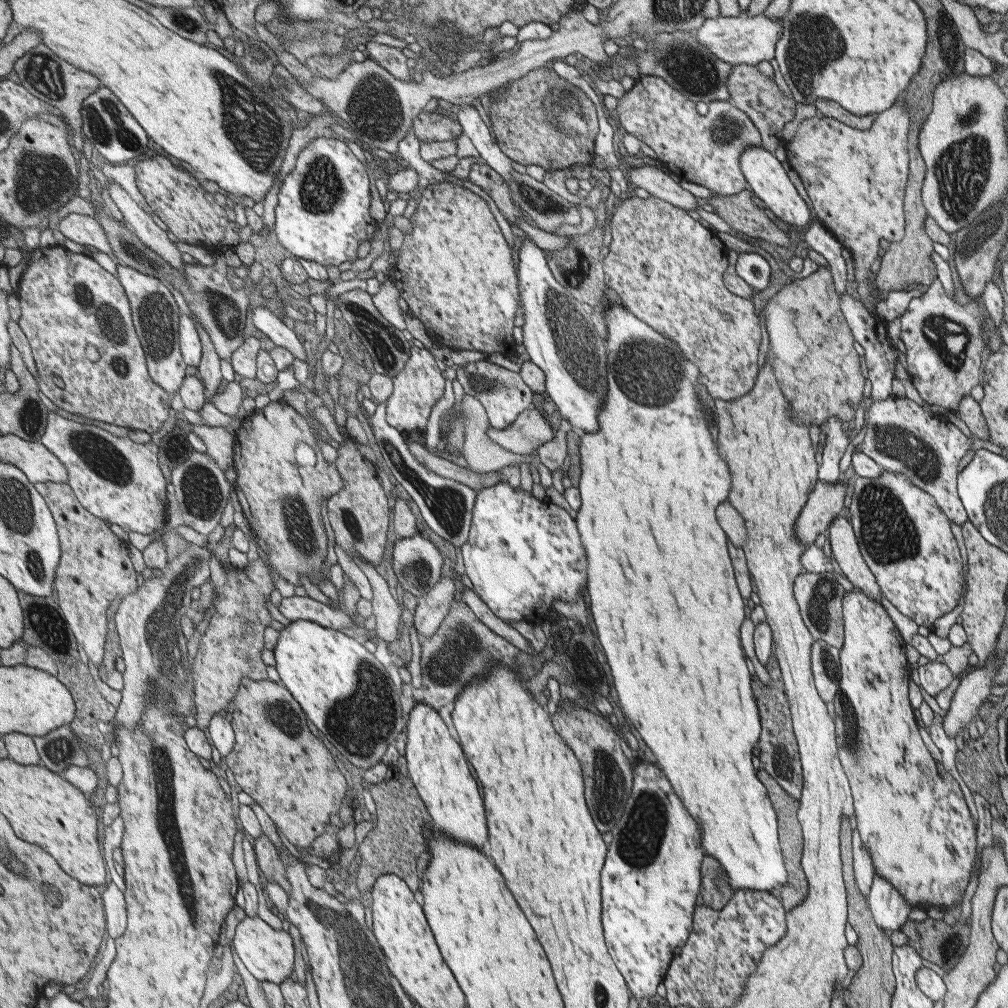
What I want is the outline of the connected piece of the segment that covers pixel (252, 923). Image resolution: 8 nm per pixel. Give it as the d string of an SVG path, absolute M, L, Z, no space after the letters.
M257 915L255 917L245 916L240 921L232 942L234 943L235 953L242 958L245 967L259 981L281 985L291 976L295 966L295 944L293 944L293 938L291 938L289 932L271 928L265 920L261 920Z

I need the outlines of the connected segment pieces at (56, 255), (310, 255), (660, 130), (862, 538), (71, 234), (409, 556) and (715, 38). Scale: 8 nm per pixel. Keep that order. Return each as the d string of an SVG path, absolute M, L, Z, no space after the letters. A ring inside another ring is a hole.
M56 244L33 249L30 265L22 274L22 281L17 290L17 296L21 298L21 306L23 306L21 328L25 330L25 334L33 344L42 391L58 407L105 424L115 424L127 429L155 434L169 420L171 412L168 408L171 408L172 395L161 388L156 379L151 378L151 370L147 370L146 348L141 346L139 334L135 332L130 301L119 279L111 272L107 272L93 258L83 253L71 252L64 246ZM51 358L79 358L79 360L53 362Z
M319 137L312 140L298 157L295 170L287 175L280 187L275 208L275 236L291 256L318 262L323 266L343 264L357 257L359 242L371 242L375 236L375 220L369 218L369 178L363 164L353 156L353 150L339 137Z
M641 77L634 81L631 90L616 99L614 114L618 116L623 130L646 144L657 155L657 161L670 171L677 172L687 182L704 186L717 195L731 196L741 192L745 188L745 180L743 173L739 172L740 166L737 166L737 154L743 154L745 148L761 147L763 142L759 130L749 120L748 115L735 105L731 106L727 100L708 102L707 113L701 115L697 113L694 102L670 88L661 78Z
M883 470L874 479L858 477L848 507L849 524L856 536L858 550L865 565L872 572L880 594L918 626L931 630L933 622L951 612L961 598L961 554L951 536L949 520L929 493L917 488L904 474Z
M74 212L63 218L57 228L69 240L84 247L95 247L117 264L118 260L113 254L108 234L96 217Z
M419 534L409 538L400 538L393 544L392 568L401 588L414 597L426 596L428 590L440 579L443 558L431 541L423 539Z
M739 14L737 17L717 17L706 19L700 28L693 31L695 41L705 47L705 50L719 59L731 65L749 64L769 61L775 58L777 40L783 32L781 20L773 21L773 18L765 17L765 14L757 14L755 17L747 17Z

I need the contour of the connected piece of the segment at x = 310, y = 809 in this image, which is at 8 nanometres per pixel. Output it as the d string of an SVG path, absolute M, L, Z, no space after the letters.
M245 677L231 702L235 746L225 763L236 782L275 821L299 851L326 833L331 814L339 814L349 787L333 754L311 732L309 718L293 693L278 682Z

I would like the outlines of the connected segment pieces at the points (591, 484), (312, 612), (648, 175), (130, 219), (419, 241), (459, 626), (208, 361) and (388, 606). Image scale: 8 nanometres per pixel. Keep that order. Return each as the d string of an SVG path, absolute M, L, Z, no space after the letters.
M611 305L605 308L602 319L606 326L607 336L605 337L605 346L607 346L607 396L603 400L603 404L599 406L599 412L597 412L597 424L599 430L590 433L580 434L580 440L578 444L578 452L580 454L580 479L578 482L577 490L579 492L579 509L576 514L576 528L580 532L580 541L584 545L584 552L589 556L589 588L587 588L587 596L589 596L589 610L593 614L593 622L595 622L595 628L597 628L597 640L601 644L601 650L607 658L607 664L611 668L611 676L613 676L613 684L615 684L615 690L617 690L617 698L619 698L619 706L623 710L623 714L631 720L633 728L637 730L639 738L643 738L641 742L655 754L655 764L663 770L665 776L669 776L669 784L673 784L673 790L677 792L677 796L681 796L681 800L685 800L685 808L689 808L689 812L693 812L693 820L696 820L697 824L701 824L700 832L701 835L705 836L705 854L715 858L721 865L725 876L727 877L727 884L735 889L747 889L757 892L769 892L771 888L777 888L782 890L784 886L789 884L791 880L789 878L789 860L783 858L781 854L781 840L779 840L779 828L782 826L777 822L777 810L773 808L772 800L769 800L767 796L767 788L757 780L757 764L756 760L758 757L758 744L761 744L761 732L765 732L765 724L761 724L760 709L757 708L757 702L755 702L755 694L751 690L751 682L757 680L753 672L753 664L749 664L749 656L745 656L745 644L741 644L741 624L745 624L745 620L749 620L749 612L751 609L750 599L741 598L741 592L737 588L737 582L735 582L735 572L733 572L733 564L731 564L731 556L729 556L729 550L727 550L727 536L725 532L719 528L719 522L715 518L715 506L719 502L725 502L727 498L727 492L729 492L729 486L731 486L731 476L729 476L729 470L727 470L727 464L725 460L721 460L721 456L717 454L717 448L715 448L715 442L713 438L717 436L717 430L707 430L707 424L705 424L705 418L701 414L701 406L699 406L699 400L695 396L695 390L693 390L693 382L697 382L697 370L689 360L683 358L681 350L677 348L677 344L673 344L669 337L664 334L657 332L652 326L645 324L640 318L636 317L632 312L622 305Z
M295 595L283 598L279 610L290 622L310 620L337 631L348 631L354 624L353 618L342 607L333 608L329 604L307 596Z
M651 166L631 168L629 180L633 186L643 188L651 196L676 205L677 208L685 211L694 210L700 203L690 192L683 190L678 183L675 183L669 175Z
M119 183L111 184L109 194L137 236L182 273L186 265L181 258L183 254L175 242L169 240L167 232L153 222L149 213Z
M441 182L441 184L430 184L421 192L419 204L415 207L415 211L410 216L411 230L401 237L403 238L400 249L396 255L396 263L394 265L395 272L390 273L390 279L395 278L395 286L399 288L399 295L405 303L404 308L413 317L419 319L426 328L426 333L430 338L439 338L441 346L452 346L459 350L476 350L483 354L496 353L503 354L507 350L513 348L513 339L511 330L513 330L513 318L515 318L515 310L519 306L520 294L517 294L517 281L519 276L515 276L515 268L511 262L511 248L507 246L507 242L503 240L497 222L493 220L493 214L489 212L485 200L479 196L475 196L463 186L455 186L449 182Z
M466 599L461 601L452 600L450 602L449 612L443 619L443 622L441 622L441 625L439 625L439 629L435 631L435 635L431 635L429 639L425 639L421 635L417 636L417 638L421 649L419 661L421 688L425 691L423 692L423 700L421 702L431 706L431 708L450 708L461 687L483 673L492 661L508 660L513 658L513 656L517 656L517 653L520 651L505 639L488 630L466 605Z
M192 312L191 318L195 321L197 330L203 341L203 358L201 364L197 367L197 376L205 383L206 396L209 400L213 400L213 396L217 394L219 386L223 384L223 372L221 372L221 357L217 352L216 346L210 337L210 334L205 330L202 322L196 314Z
M353 556L353 563L367 577L372 588L370 603L371 614L375 621L375 634L379 640L387 640L387 642L395 640L402 606L391 597L385 579L375 571L373 565L363 562L359 556Z

